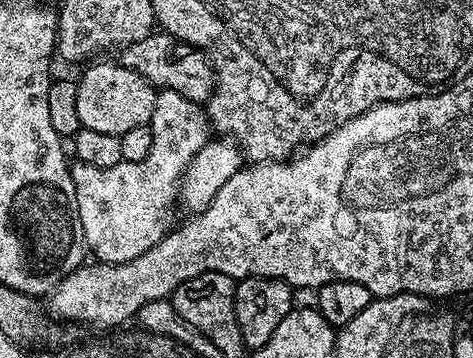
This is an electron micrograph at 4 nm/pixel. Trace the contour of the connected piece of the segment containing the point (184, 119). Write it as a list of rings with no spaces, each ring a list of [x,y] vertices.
[[[196,108],[193,114],[184,110],[161,109],[157,117],[153,118],[152,143],[146,160],[137,162],[119,162],[114,168],[94,168],[94,164],[82,164],[78,161],[71,163],[74,192],[78,200],[78,216],[84,233],[84,245],[102,262],[129,262],[142,252],[154,248],[168,233],[172,222],[172,205],[178,202],[180,189],[180,175],[190,164],[192,157],[210,140],[210,123],[208,115],[203,109]]]

